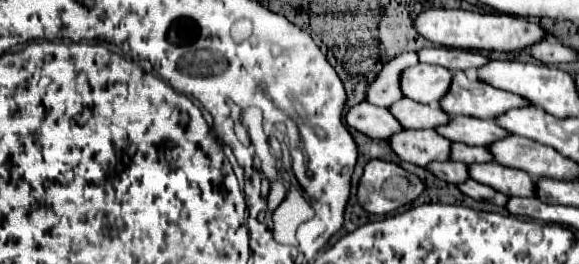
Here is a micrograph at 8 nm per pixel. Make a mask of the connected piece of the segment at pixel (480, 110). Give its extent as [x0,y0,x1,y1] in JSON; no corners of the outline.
[442,70,532,120]

